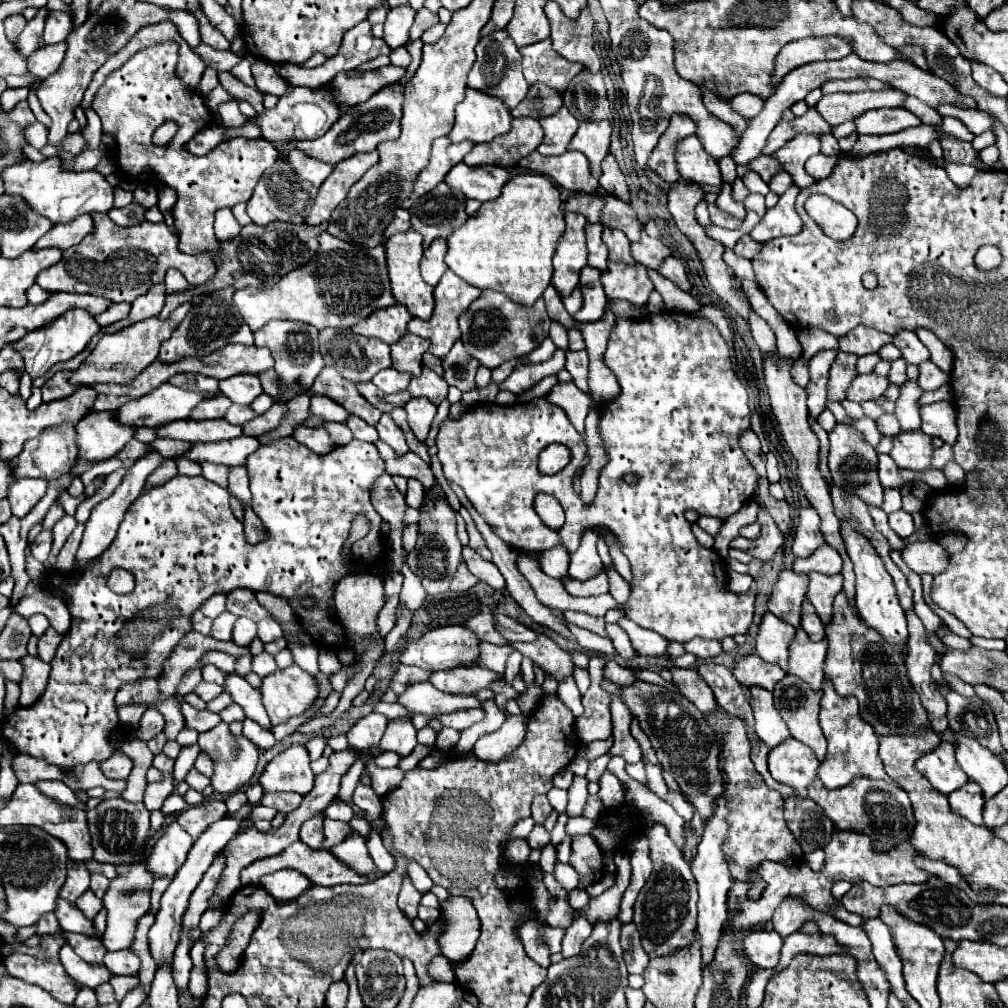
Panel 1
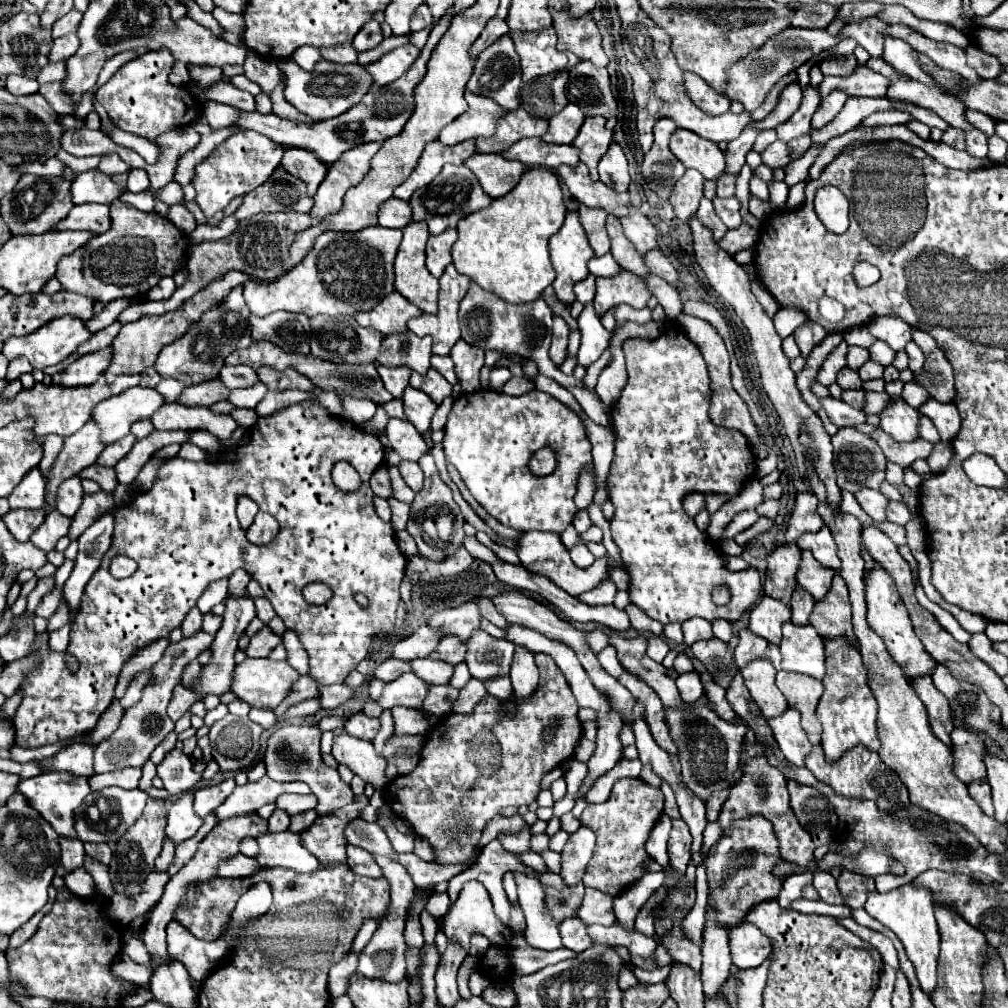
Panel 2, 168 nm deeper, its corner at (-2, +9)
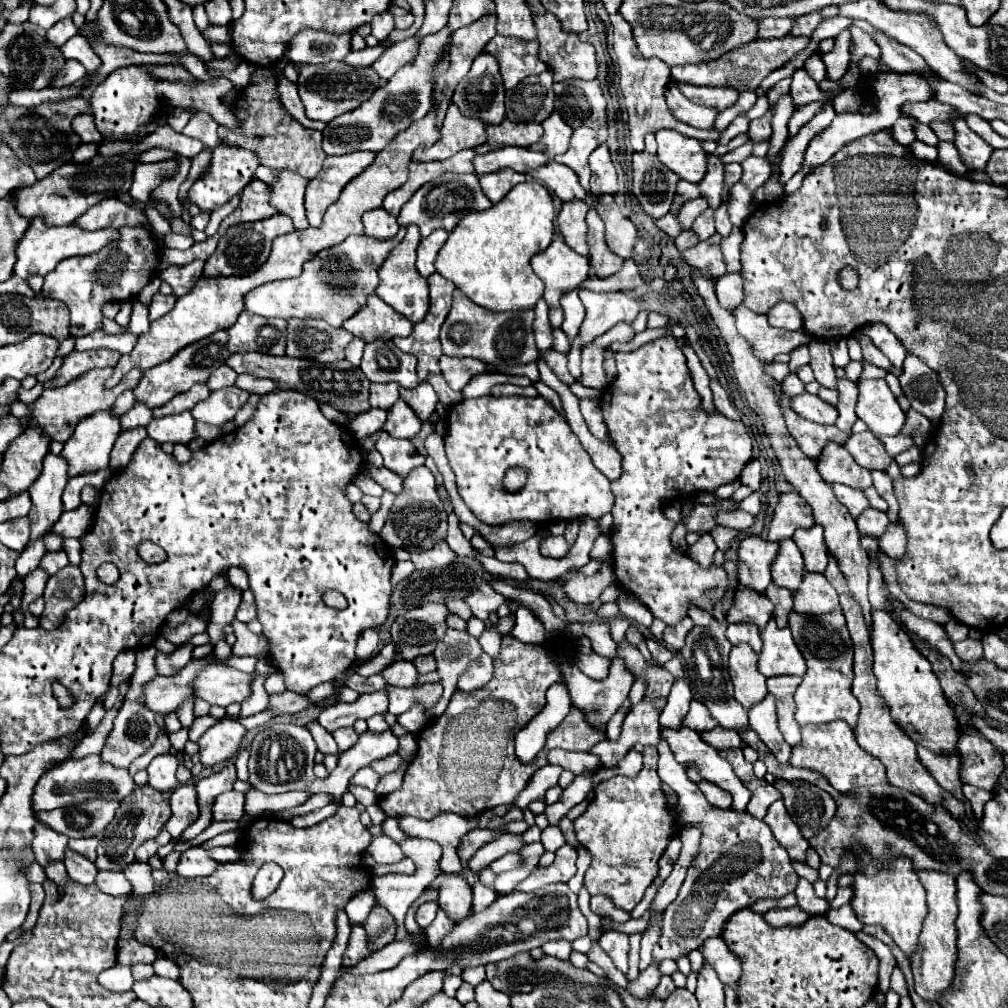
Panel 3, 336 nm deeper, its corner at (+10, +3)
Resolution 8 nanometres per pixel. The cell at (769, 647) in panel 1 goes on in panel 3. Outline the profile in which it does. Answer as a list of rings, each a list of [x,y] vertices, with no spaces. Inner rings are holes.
[[[737,586],[733,606],[727,614],[729,624],[753,624],[763,630],[771,618],[773,604],[767,596],[753,594],[753,590],[745,590],[745,586]]]

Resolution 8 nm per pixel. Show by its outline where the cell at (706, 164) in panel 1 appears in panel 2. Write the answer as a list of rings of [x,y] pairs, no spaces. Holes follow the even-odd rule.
[[[677,128],[669,140],[669,148],[687,168],[699,170],[707,180],[717,180],[725,172],[725,156],[719,146],[695,132]]]

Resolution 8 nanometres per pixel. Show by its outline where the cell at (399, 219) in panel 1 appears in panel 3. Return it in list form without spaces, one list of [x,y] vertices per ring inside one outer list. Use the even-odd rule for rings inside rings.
[[[375,208],[363,214],[363,226],[365,226],[365,234],[373,236],[373,238],[393,238],[399,230],[397,220],[393,214],[389,214],[385,208]]]

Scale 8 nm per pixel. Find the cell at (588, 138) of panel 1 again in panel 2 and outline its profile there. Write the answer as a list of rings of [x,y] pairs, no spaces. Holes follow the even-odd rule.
[[[603,116],[585,118],[585,122],[583,122],[581,130],[579,130],[579,136],[573,140],[573,146],[579,148],[581,162],[585,162],[589,166],[591,180],[599,180],[597,162],[607,152],[611,140],[613,140],[613,132],[607,130]]]

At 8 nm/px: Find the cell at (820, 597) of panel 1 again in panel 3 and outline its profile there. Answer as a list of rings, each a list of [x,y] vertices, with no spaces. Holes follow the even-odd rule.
[[[791,538],[781,542],[779,546],[781,550],[779,550],[777,562],[773,562],[773,582],[777,586],[783,586],[795,592],[803,582],[803,572],[805,572],[803,556]]]

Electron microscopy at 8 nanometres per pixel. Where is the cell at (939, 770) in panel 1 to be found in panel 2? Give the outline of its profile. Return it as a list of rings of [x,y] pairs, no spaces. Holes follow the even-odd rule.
[[[955,728],[951,732],[951,740],[953,740],[955,774],[967,784],[973,780],[983,780],[987,776],[983,762],[987,752],[985,742],[967,728]]]

